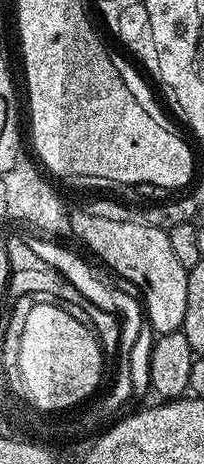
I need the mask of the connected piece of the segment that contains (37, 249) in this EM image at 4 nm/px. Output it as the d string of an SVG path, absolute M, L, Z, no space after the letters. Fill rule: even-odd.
M30 233L25 236L29 248L33 250L45 262L52 265L56 273L60 273L79 291L92 305L103 307L113 314L120 324L120 334L116 344L117 358L119 360L129 360L133 345L136 344L136 337L140 334L140 329L144 324L144 307L137 294L129 295L126 291L121 291L118 287L113 287L110 283L105 283L80 256L74 251L69 251L66 247L61 247L61 242L50 237L43 237L38 233ZM34 234L34 235L30 235Z

